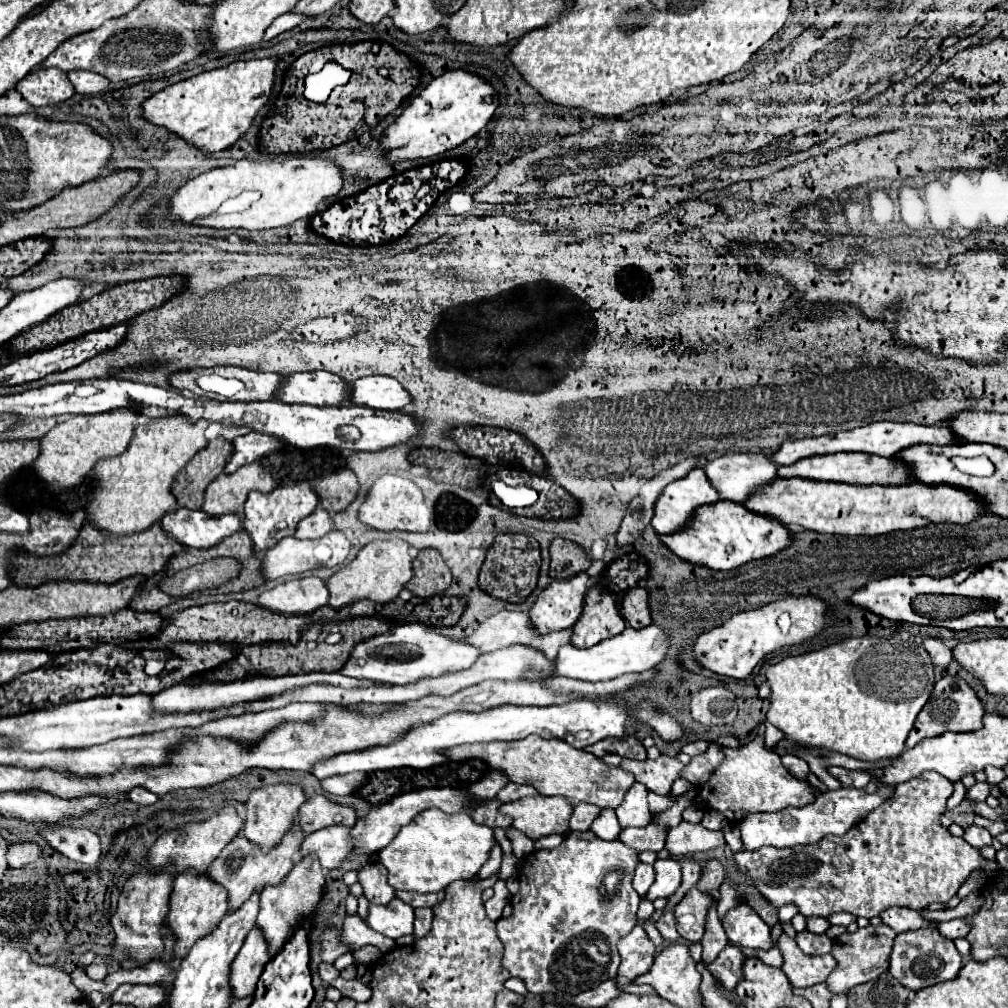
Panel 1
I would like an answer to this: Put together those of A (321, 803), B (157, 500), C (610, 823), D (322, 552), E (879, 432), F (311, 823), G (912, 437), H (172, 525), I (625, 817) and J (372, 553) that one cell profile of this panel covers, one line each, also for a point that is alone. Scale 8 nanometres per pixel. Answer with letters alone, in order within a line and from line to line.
A F
B
C
D
E G
H
I
J

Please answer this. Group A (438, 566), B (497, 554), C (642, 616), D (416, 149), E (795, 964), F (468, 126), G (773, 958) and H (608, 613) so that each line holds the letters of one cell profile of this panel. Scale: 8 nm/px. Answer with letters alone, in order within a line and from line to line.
A
B
C
D F
E
G
H

